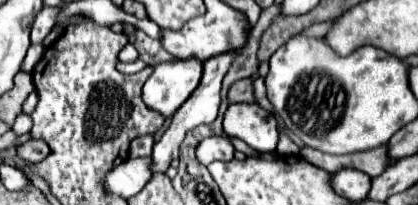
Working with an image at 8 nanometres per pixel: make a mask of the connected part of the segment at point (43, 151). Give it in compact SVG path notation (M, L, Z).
M26 140L24 144L18 146L18 156L30 162L42 162L50 154L50 148L44 140Z

